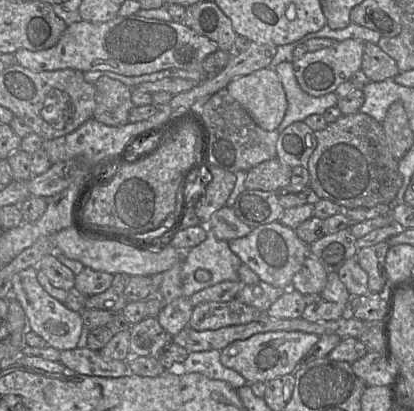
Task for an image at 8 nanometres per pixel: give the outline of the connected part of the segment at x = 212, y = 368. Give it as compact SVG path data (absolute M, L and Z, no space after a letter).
M214 349L190 352L179 371L200 373L210 379L224 381L236 390L248 385L249 383L242 375L222 365L220 351Z

